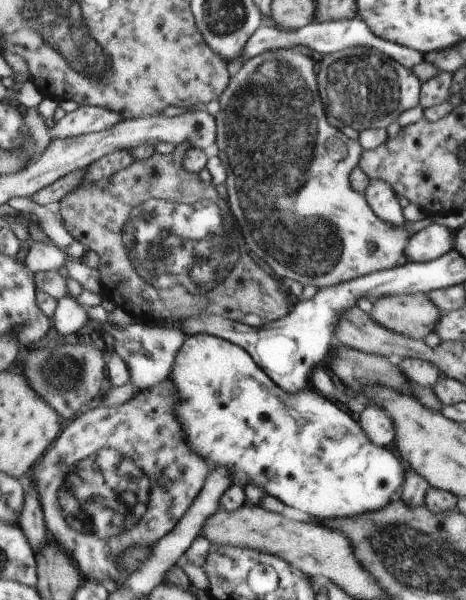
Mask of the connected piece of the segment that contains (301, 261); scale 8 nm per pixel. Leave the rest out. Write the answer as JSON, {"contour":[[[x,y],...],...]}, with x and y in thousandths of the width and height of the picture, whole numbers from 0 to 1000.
{"contour":[[[594,80],[594,83],[573,83],[554,93],[528,100],[517,113],[496,127],[494,142],[485,145],[476,163],[470,168],[474,185],[461,193],[468,212],[464,242],[468,245],[468,262],[479,270],[485,283],[483,312],[487,313],[485,340],[491,342],[491,352],[500,357],[496,367],[502,367],[517,385],[526,410],[532,420],[543,420],[556,430],[556,443],[575,443],[586,457],[597,463],[616,463],[620,470],[639,470],[646,477],[672,477],[680,482],[742,470],[766,460],[781,460],[809,450],[828,450],[843,447],[858,438],[867,438],[865,413],[873,408],[873,400],[906,383],[923,372],[923,367],[910,363],[895,370],[869,370],[861,377],[835,377],[830,370],[815,365],[792,343],[785,330],[768,318],[760,318],[751,310],[751,290],[768,278],[770,263],[777,260],[777,243],[766,233],[751,233],[706,210],[693,193],[695,180],[689,180],[689,170],[680,163],[680,143],[676,143],[676,120],[672,120],[672,103],[667,95],[633,87],[627,80]]]}

